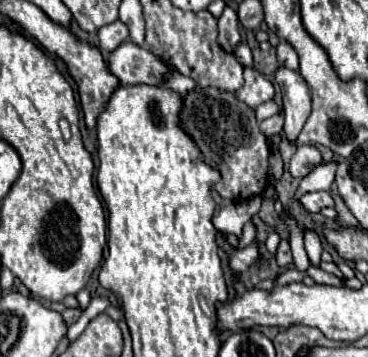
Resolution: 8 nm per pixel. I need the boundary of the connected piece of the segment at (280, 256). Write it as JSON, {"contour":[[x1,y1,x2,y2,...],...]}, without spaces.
{"contour":[[281,242,279,244,279,250,277,250,277,254,275,254,275,258,277,258,277,264,279,266,289,266,291,262,293,262,293,258,291,258,291,248,289,248,289,242]]}

